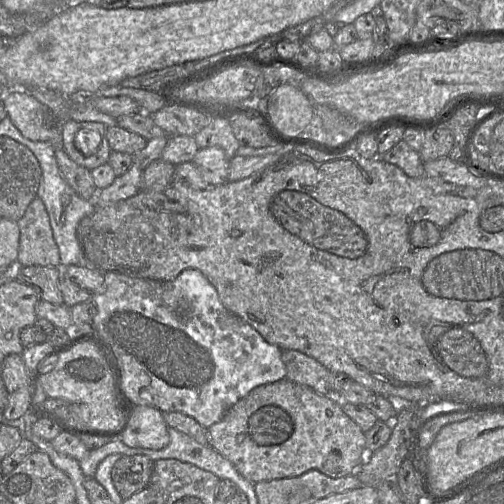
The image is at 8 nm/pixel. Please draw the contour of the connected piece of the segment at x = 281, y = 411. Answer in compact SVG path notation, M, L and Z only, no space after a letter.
M287 378L254 388L207 430L209 446L229 460L244 478L254 484L298 477L310 470L318 470L331 478L340 478L353 474L367 457L365 433L343 411L336 396L321 395L310 387Z

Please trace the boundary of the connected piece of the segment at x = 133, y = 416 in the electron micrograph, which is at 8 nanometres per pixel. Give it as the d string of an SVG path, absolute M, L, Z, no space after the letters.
M125 394L122 407L128 416L127 426L120 440L132 448L159 450L169 444L168 425L162 412L154 407L134 405Z

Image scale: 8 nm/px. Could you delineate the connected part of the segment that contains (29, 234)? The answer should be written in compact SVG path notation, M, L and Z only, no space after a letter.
M36 196L32 200L17 223L20 230L17 260L23 266L61 267L59 249L41 198Z

